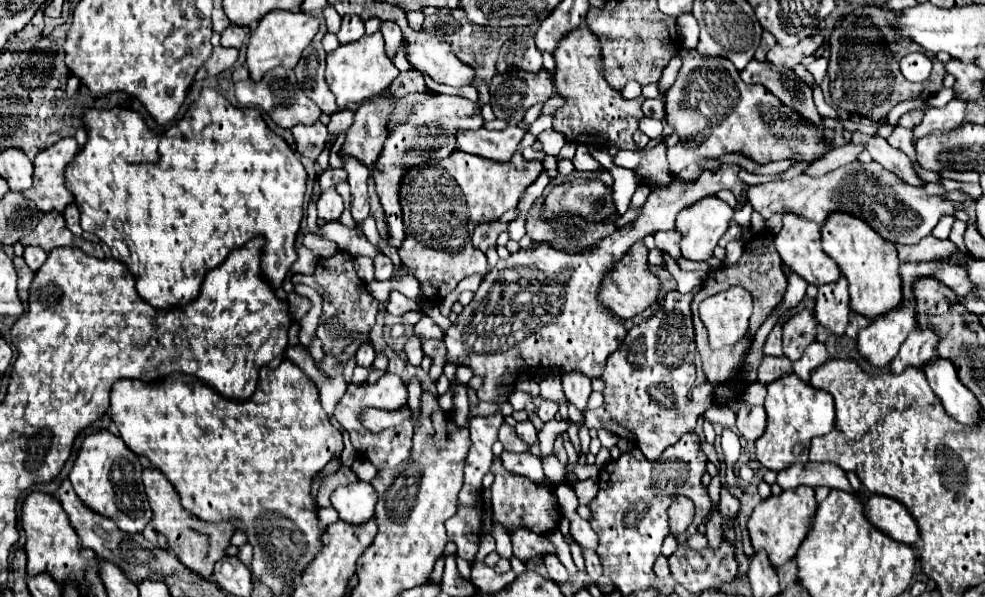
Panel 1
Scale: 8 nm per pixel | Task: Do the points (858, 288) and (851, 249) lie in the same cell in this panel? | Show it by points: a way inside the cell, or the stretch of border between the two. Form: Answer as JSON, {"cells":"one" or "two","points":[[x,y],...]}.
{"cells":"one","points":[[860,269]]}

